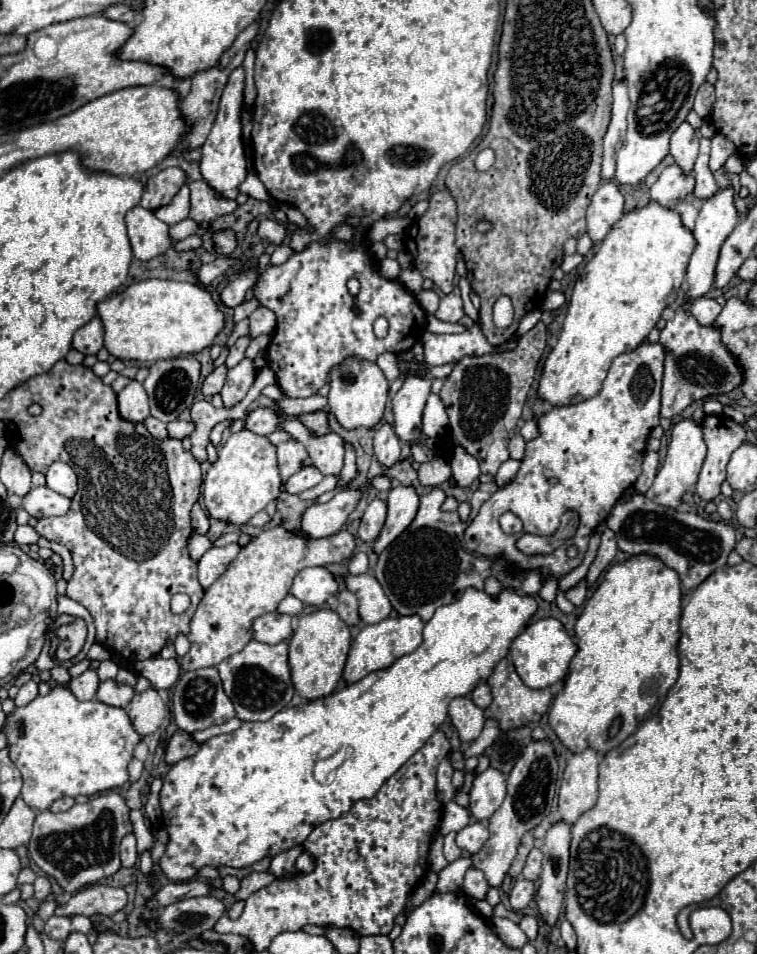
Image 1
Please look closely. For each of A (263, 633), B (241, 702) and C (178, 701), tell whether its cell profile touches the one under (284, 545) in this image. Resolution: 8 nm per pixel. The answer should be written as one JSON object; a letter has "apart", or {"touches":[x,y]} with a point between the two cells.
{"A":{"touches":[256,618]},"B":{"touches":[235,652]},"C":{"touches":[198,668]}}

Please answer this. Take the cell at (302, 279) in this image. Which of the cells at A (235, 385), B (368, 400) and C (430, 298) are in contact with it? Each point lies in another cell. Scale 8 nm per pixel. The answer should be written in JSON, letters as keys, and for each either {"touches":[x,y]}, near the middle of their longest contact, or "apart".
{"A":{"touches":[265,357]},"B":{"touches":[345,360]},"C":{"touches":[421,306]}}

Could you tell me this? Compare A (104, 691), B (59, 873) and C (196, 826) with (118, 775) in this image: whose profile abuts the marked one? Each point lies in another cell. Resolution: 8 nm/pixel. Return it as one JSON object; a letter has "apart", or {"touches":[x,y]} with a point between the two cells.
{"A":{"touches":[109,704]},"B":{"touches":[103,792]},"C":"apart"}

